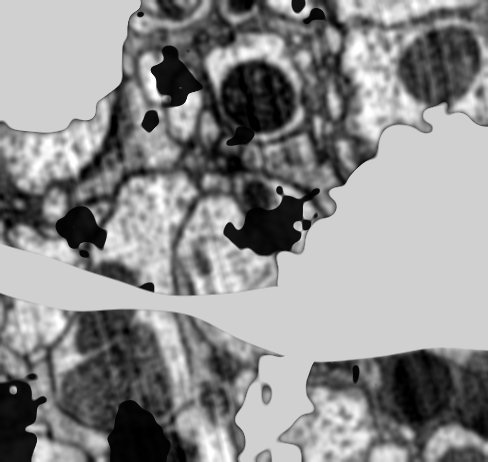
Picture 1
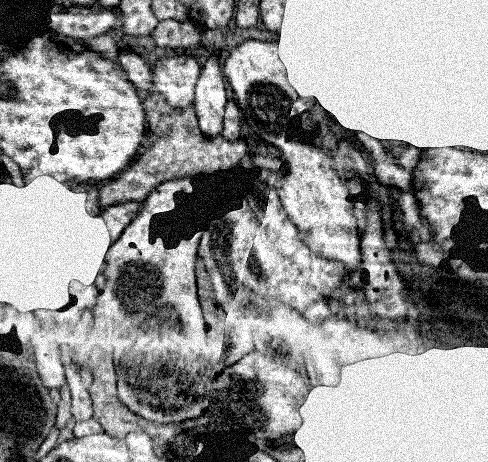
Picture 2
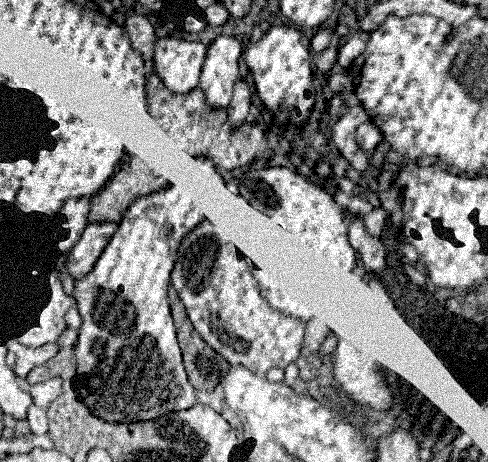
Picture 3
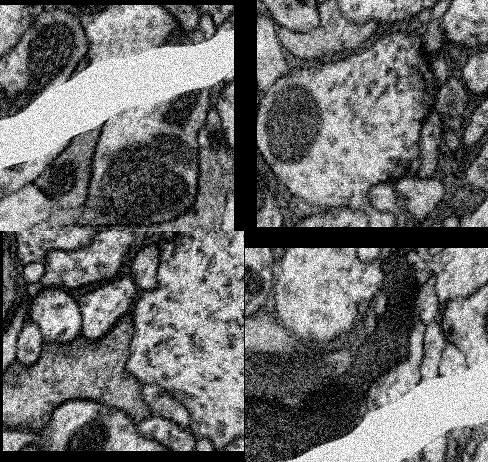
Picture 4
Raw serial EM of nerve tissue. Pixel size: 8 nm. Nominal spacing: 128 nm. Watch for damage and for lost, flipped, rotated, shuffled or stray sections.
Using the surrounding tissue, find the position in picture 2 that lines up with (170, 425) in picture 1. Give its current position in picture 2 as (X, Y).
(236, 382)

